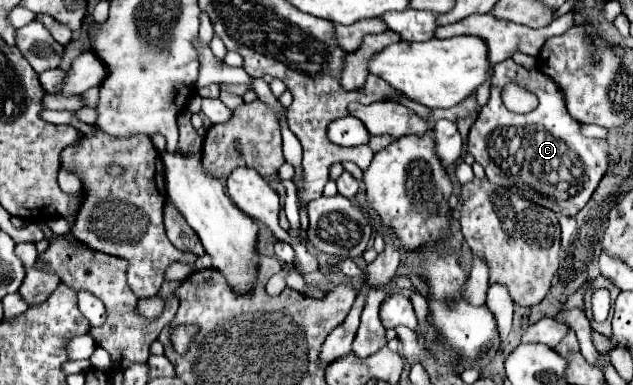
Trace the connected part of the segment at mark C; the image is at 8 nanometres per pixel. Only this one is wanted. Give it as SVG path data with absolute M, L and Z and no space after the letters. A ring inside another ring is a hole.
M513 59L493 67L491 99L471 125L467 153L483 165L491 183L569 217L575 217L587 205L609 167L609 143L581 135L581 123L569 115L563 91L541 71L527 71ZM505 83L517 83L535 93L539 97L539 107L525 115L507 111L501 101Z

